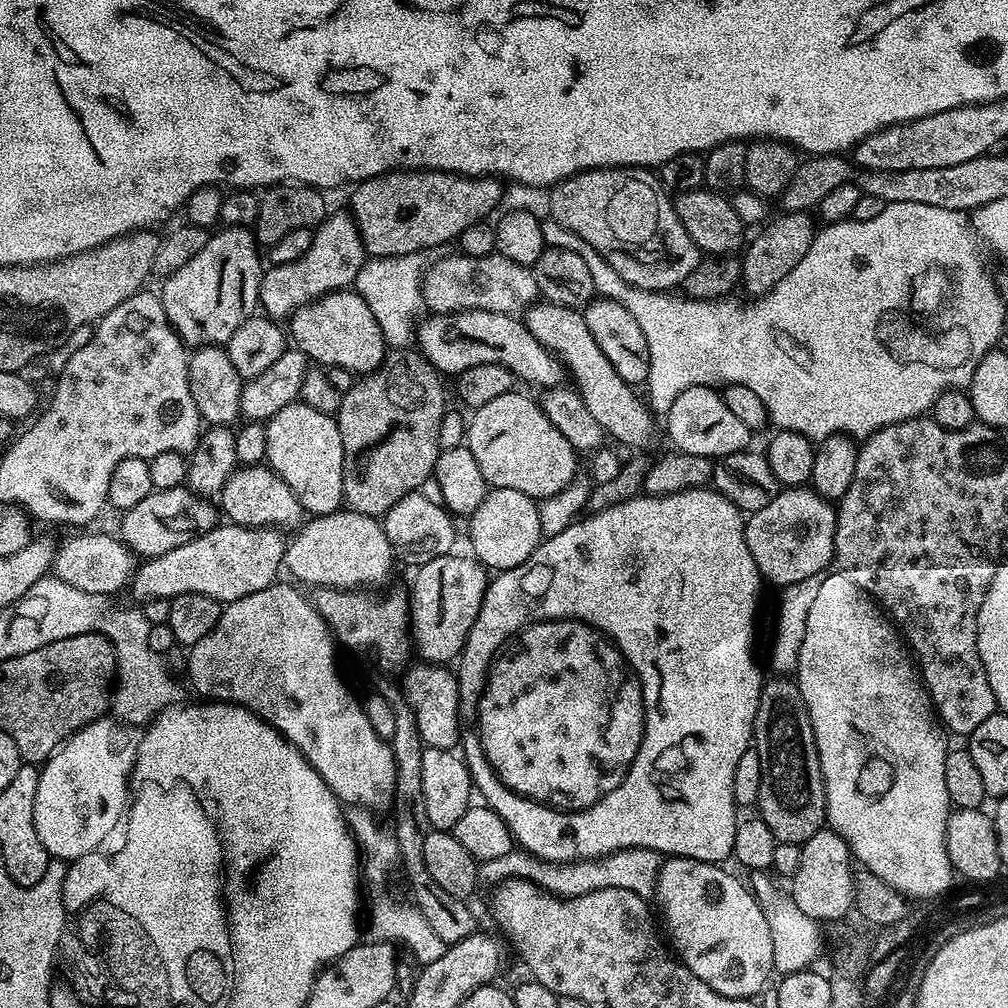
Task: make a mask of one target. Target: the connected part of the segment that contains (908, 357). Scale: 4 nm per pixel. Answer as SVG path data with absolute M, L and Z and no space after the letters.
M892 202L885 203L882 214L878 214L878 218L869 220L845 218L840 221L837 219L815 233L813 245L810 246L806 256L772 289L764 295L757 295L752 300L753 304L739 304L738 301L732 300L736 298L694 300L683 294L673 294L671 291L648 292L644 288L635 288L634 285L626 283L612 269L610 262L606 262L606 258L602 258L598 250L589 248L586 242L582 242L582 238L578 238L578 234L560 227L556 220L545 219L542 223L542 234L547 247L586 253L591 259L589 261L590 278L594 278L597 293L610 300L622 300L626 310L634 314L638 326L642 326L642 335L646 337L646 346L650 350L650 370L646 388L652 391L651 403L654 408L654 403L656 403L657 413L660 411L660 414L666 414L670 406L674 406L674 398L678 398L682 390L695 384L709 386L737 384L754 390L754 394L762 398L768 411L768 419L773 425L776 424L777 429L794 430L805 436L807 440L819 442L839 432L853 438L867 438L891 424L925 415L936 399L949 388L967 389L974 378L974 370L978 370L978 362L982 362L985 354L999 345L996 343L1004 332L1006 305L1000 297L997 281L992 276L988 277L987 270L980 265L980 252L976 249L971 234L968 233L967 218L969 217L963 211L955 212L953 209L922 205L920 202Z

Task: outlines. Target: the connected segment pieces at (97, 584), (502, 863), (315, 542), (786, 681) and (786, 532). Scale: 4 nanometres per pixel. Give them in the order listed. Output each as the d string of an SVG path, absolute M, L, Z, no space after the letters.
M115 535L112 536L72 536L56 548L54 575L56 579L86 590L86 594L111 597L112 592L127 589L136 574L138 557Z
M627 848L621 852L611 852L609 856L601 856L594 860L578 860L570 864L553 864L550 860L541 860L523 850L507 852L498 862L498 868L508 872L504 874L519 874L523 879L531 881L546 892L555 896L581 896L594 890L630 890L645 898L651 897L656 890L658 874L665 862L661 853L649 848Z
M337 510L325 516L313 516L305 519L295 529L293 540L287 541L284 550L283 567L293 576L293 581L312 588L346 588L349 590L371 589L371 584L380 584L392 572L394 553L384 534L381 521L375 516L364 516L351 510Z
M772 678L760 690L760 705L756 711L754 729L754 747L762 762L762 786L758 801L759 819L770 826L777 842L802 845L815 832L825 827L828 819L827 790L822 774L822 762L818 758L818 746L814 738L814 726L806 710L806 702L800 693L800 687L792 678Z
M811 487L784 488L770 506L762 506L745 519L744 533L746 546L750 546L750 554L754 554L754 562L767 583L800 584L806 578L820 576L833 563L836 508L833 501L825 500Z

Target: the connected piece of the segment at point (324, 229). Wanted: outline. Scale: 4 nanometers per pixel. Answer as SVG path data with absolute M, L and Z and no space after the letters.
M333 211L313 231L310 250L289 264L272 264L260 277L259 307L267 319L284 322L321 296L351 289L366 259L360 232L347 211Z

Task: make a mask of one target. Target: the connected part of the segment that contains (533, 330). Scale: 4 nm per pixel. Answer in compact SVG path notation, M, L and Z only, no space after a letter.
M537 302L527 309L523 321L530 334L534 334L534 338L538 338L542 346L549 348L559 358L570 380L573 380L571 383L575 390L580 393L582 402L604 433L632 448L628 450L644 450L656 432L656 424L652 421L653 413L647 403L644 405L636 397L637 389L626 383L618 375L618 370L614 370L614 366L610 366L610 358L602 354L598 342L594 342L594 334L590 334L590 326L586 326L583 311Z

